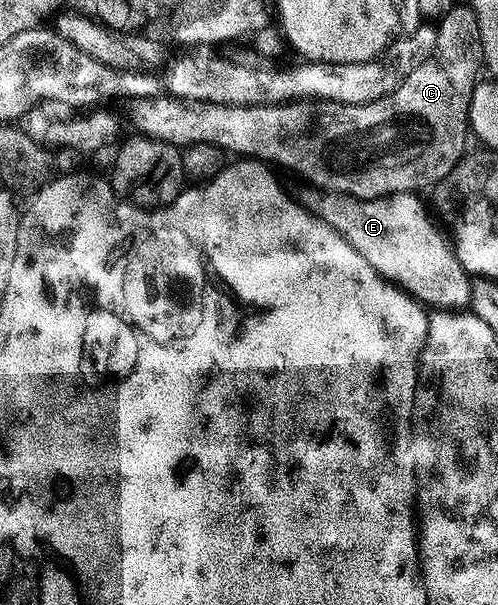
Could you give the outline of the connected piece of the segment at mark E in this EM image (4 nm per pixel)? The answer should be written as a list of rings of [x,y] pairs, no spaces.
[[[336,191],[309,192],[302,199],[303,205],[354,245],[383,279],[432,309],[464,309],[471,304],[472,279],[468,270],[458,261],[453,244],[440,233],[441,228],[434,222],[426,203],[424,208],[419,194],[403,191],[380,199],[355,199]]]

